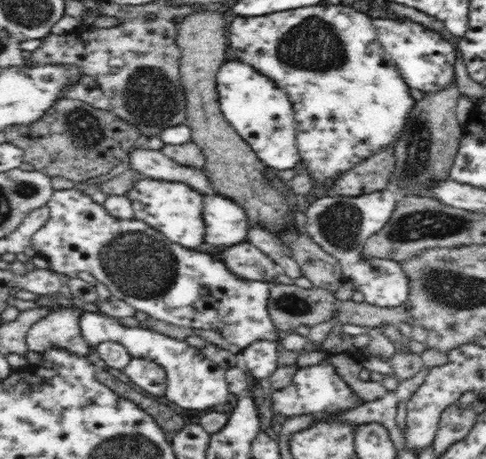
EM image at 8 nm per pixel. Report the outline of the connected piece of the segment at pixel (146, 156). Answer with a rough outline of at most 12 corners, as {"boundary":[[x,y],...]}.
{"boundary":[[132,148],[126,159],[146,178],[211,187],[202,169],[180,165],[160,150]]}

